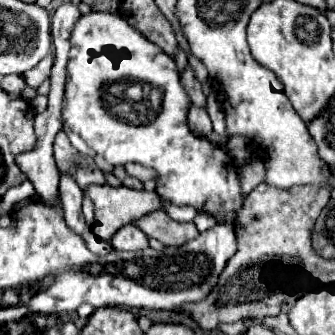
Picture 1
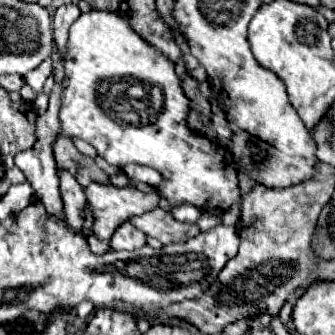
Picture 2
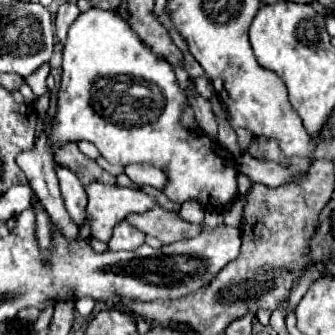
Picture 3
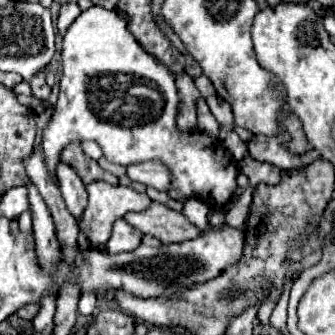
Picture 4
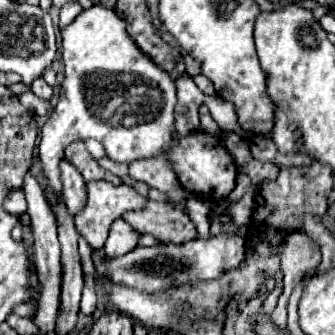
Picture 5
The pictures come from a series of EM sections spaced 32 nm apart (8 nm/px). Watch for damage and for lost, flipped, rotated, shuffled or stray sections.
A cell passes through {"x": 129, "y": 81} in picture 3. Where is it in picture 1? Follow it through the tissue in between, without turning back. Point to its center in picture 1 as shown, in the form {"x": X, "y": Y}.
{"x": 123, "y": 97}

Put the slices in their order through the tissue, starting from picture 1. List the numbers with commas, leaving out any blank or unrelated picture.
1, 2, 3, 4, 5

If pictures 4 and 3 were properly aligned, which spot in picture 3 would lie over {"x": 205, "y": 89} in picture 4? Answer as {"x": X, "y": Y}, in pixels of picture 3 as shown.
{"x": 205, "y": 89}

